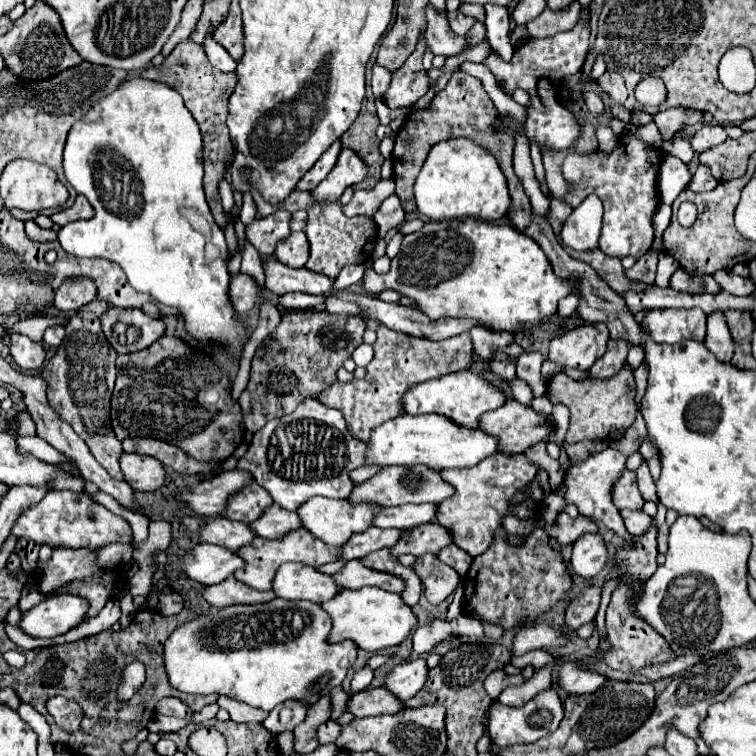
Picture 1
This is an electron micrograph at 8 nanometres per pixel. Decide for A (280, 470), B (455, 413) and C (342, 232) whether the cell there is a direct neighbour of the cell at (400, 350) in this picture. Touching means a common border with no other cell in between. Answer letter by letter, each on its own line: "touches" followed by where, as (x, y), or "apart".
A: touches (344, 418)
B: touches (427, 381)
C: apart

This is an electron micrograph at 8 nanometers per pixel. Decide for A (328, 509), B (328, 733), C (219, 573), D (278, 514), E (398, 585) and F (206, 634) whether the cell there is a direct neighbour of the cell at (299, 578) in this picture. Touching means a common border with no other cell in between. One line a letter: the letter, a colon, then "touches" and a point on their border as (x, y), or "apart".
A: apart
B: apart
C: apart
D: apart
E: touches (337, 582)
F: touches (299, 599)

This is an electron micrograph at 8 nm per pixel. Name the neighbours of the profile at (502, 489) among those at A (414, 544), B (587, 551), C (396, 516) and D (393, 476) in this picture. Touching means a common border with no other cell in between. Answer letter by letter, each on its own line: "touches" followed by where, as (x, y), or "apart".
A: touches (447, 529)
B: apart
C: touches (438, 513)
D: touches (451, 485)

